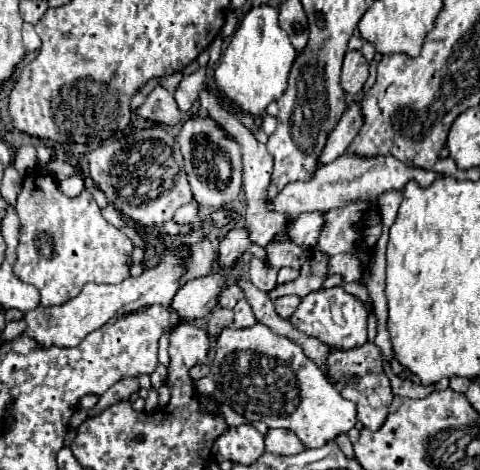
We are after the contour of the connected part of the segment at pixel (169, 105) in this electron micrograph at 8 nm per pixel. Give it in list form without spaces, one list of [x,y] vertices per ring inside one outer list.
[[[156,86],[148,94],[146,102],[136,112],[138,112],[138,116],[142,116],[146,120],[152,120],[158,124],[168,124],[168,126],[178,124],[182,118],[182,112],[178,110],[174,96],[162,86]]]

